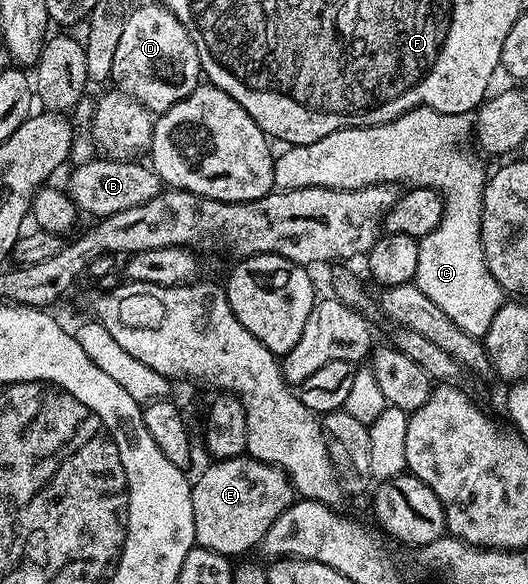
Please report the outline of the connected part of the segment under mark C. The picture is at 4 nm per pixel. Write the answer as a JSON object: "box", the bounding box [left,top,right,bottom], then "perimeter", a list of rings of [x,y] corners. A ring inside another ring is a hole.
{"box":[274,105,504,339],"perimeter":[[[421,105],[419,109],[413,109],[412,111],[408,111],[404,115],[400,115],[396,119],[392,119],[388,123],[384,123],[383,125],[369,125],[368,127],[356,127],[355,129],[341,129],[340,131],[332,131],[332,135],[324,135],[324,139],[316,139],[316,143],[308,143],[307,145],[291,145],[289,147],[283,148],[283,153],[280,152],[275,156],[274,159],[274,183],[275,186],[279,190],[285,191],[287,189],[303,189],[304,187],[324,187],[326,189],[363,189],[364,187],[368,187],[369,185],[394,185],[395,183],[399,183],[398,181],[407,181],[405,184],[410,187],[421,187],[424,189],[434,189],[437,193],[442,195],[442,218],[440,219],[440,223],[436,227],[436,231],[432,231],[428,235],[424,235],[420,238],[418,246],[420,247],[420,263],[418,264],[418,275],[416,278],[416,284],[420,287],[420,291],[424,291],[424,295],[428,295],[428,299],[432,299],[432,303],[436,303],[436,307],[440,307],[440,311],[444,311],[444,315],[448,315],[448,319],[452,319],[461,327],[464,331],[468,331],[468,335],[472,335],[473,337],[477,337],[479,339],[485,338],[486,332],[488,331],[488,323],[492,323],[492,315],[496,315],[496,311],[500,311],[500,307],[504,304],[504,291],[500,287],[500,283],[496,283],[496,279],[490,272],[488,271],[488,267],[486,266],[486,256],[484,255],[484,251],[482,250],[482,192],[486,190],[486,183],[488,180],[488,169],[485,169],[482,166],[483,158],[479,156],[477,152],[473,148],[466,149],[466,144],[472,141],[472,121],[469,116],[465,113],[441,113],[440,111],[436,111],[435,109],[429,109],[428,107],[424,107]]]}

